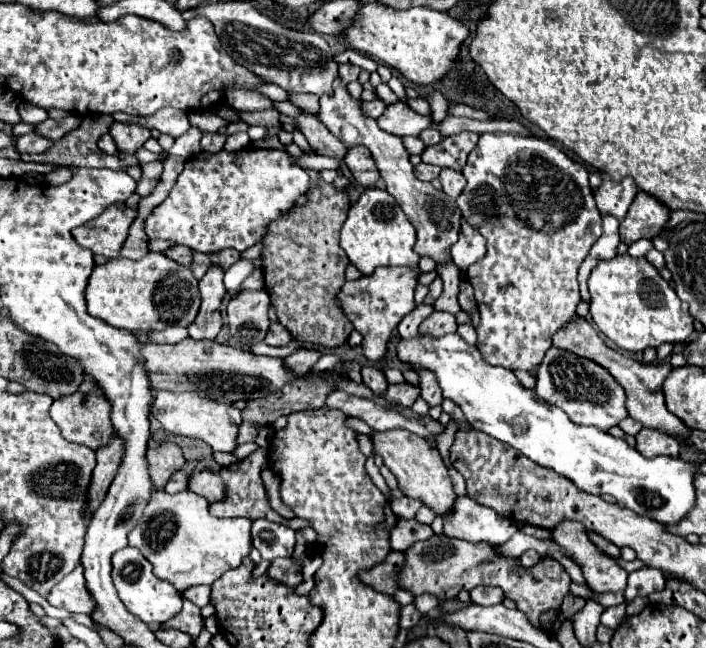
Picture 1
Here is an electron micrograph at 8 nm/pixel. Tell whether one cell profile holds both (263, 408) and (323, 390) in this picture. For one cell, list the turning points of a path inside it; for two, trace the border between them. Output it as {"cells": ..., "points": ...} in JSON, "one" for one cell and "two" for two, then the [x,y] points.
{"cells":"one","points":[[293,395]]}

